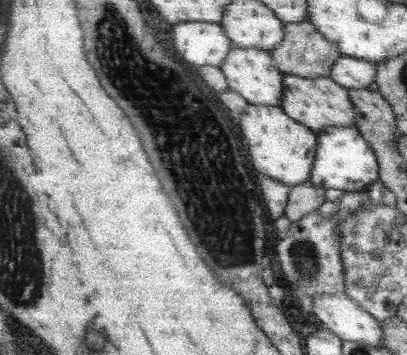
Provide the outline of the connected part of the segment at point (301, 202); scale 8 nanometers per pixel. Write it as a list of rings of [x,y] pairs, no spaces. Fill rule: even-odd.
[[[304,182],[294,186],[289,193],[289,202],[285,215],[293,222],[320,209],[326,201],[324,188],[316,187],[312,182]]]

